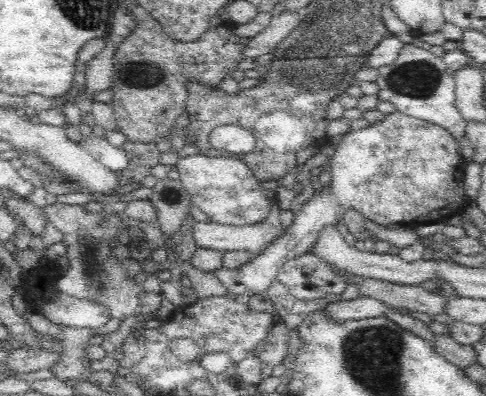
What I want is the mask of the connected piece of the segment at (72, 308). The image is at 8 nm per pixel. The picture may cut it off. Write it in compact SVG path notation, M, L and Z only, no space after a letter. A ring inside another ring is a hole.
M52 262L39 264L31 272L26 272L26 278L23 280L21 290L23 296L28 302L30 311L38 313L48 321L59 326L77 327L77 328L96 328L102 327L112 317L110 310L105 305L100 305L99 301L90 301L89 299L78 299L73 295L62 293L57 288L57 279L61 276L61 270L54 266Z

